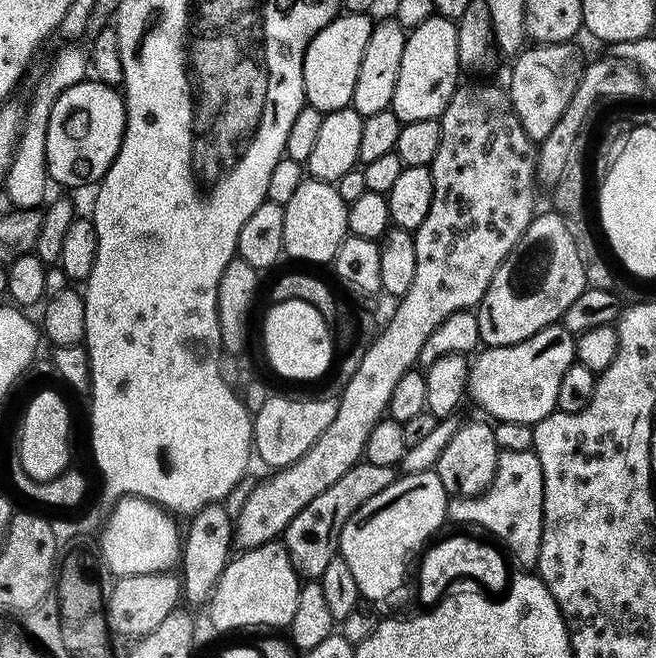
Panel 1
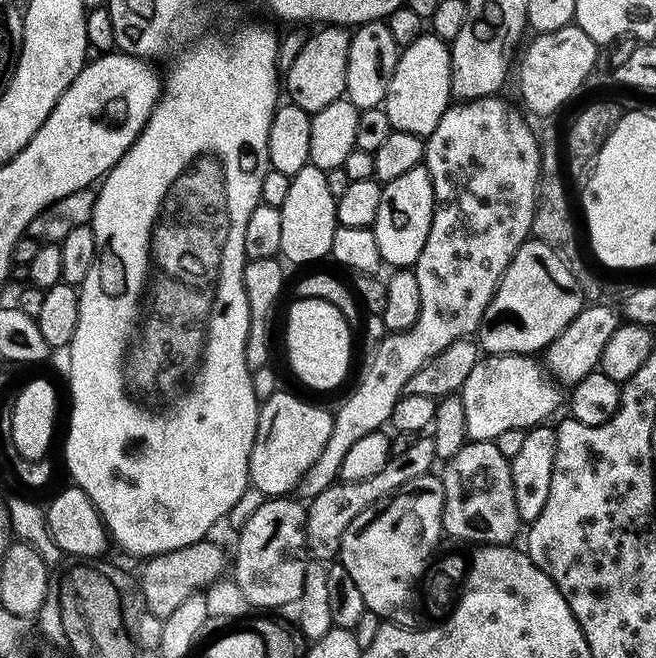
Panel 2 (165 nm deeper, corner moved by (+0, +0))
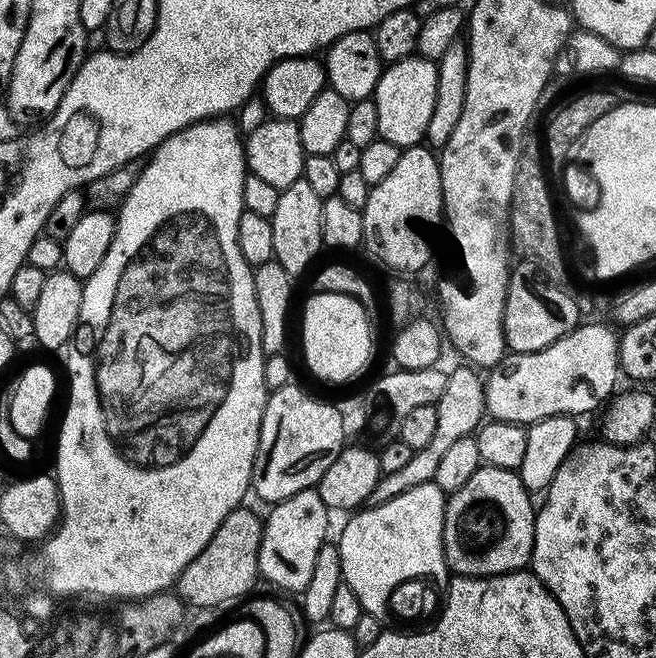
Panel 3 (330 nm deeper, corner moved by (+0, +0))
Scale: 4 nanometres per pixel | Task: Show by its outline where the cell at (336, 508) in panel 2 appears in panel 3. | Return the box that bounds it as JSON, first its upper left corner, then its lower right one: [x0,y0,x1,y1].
[386,367,485,493]

